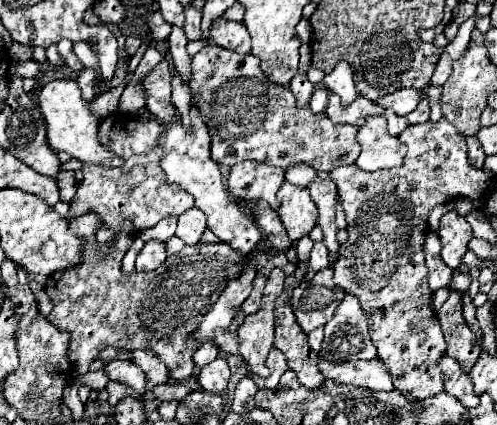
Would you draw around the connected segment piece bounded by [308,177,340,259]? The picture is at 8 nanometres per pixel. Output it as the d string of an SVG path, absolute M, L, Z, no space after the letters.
M316 177L310 185L308 185L308 191L314 199L314 203L318 205L318 223L322 227L322 233L324 233L324 245L328 247L330 255L334 259L338 259L338 251L340 251L340 243L336 239L336 233L338 233L338 227L334 223L334 205L336 205L336 185L334 181L330 179L320 179Z

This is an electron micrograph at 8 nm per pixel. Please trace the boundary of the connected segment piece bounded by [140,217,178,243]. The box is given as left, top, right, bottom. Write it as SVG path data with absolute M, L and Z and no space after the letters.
M166 217L164 221L160 221L156 227L152 227L152 229L146 229L146 231L142 231L142 239L144 241L150 241L150 239L160 239L162 243L166 243L172 235L174 235L174 231L176 231L176 217Z

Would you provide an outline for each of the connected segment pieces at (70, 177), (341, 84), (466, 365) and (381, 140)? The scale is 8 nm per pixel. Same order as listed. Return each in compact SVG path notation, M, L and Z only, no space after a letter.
M64 171L58 175L58 187L60 187L60 201L70 203L70 199L76 193L76 179L74 171Z
M340 61L336 67L324 77L322 85L330 91L336 93L342 99L342 105L348 105L356 99L356 89L354 89L354 79L352 79L352 69L348 63Z
M450 291L450 297L438 309L438 321L442 325L448 349L446 353L452 355L464 373L468 373L480 357L480 343L476 333L468 327L462 317L462 297L458 291Z
M384 117L366 119L366 123L358 129L356 141L362 147L356 165L364 171L378 171L378 169L392 169L402 165L404 145L398 147L396 137L388 133Z

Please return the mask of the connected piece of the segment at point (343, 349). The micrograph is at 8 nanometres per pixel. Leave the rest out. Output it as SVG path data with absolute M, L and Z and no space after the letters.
M346 295L338 303L334 317L324 325L324 341L320 355L326 361L352 361L352 357L376 357L376 347L372 345L368 333L368 321L356 297Z

